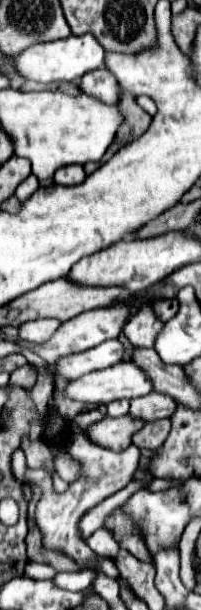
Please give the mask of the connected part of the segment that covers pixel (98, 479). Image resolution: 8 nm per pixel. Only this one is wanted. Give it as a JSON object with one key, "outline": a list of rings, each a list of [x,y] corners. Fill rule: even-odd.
{"outline":[[[158,420],[158,422],[144,424],[132,436],[132,444],[134,446],[128,446],[122,452],[112,452],[112,450],[106,450],[106,448],[96,448],[96,444],[90,444],[90,440],[86,440],[84,430],[76,428],[70,434],[70,438],[68,438],[68,454],[70,454],[72,462],[76,462],[80,466],[80,478],[70,482],[68,490],[62,492],[62,494],[54,490],[52,478],[46,472],[34,470],[34,468],[28,468],[28,466],[20,466],[18,480],[30,480],[30,482],[38,484],[40,490],[42,490],[42,496],[40,496],[40,500],[36,504],[36,522],[38,522],[42,534],[44,534],[44,546],[70,554],[82,568],[86,568],[86,566],[90,566],[94,562],[100,562],[102,572],[108,572],[112,578],[116,578],[118,576],[116,564],[112,560],[98,558],[88,548],[88,544],[84,544],[82,538],[78,536],[78,516],[82,516],[82,512],[90,510],[92,504],[102,502],[106,496],[118,492],[120,488],[124,488],[132,480],[132,474],[134,474],[134,470],[138,466],[138,458],[140,458],[140,452],[138,452],[136,446],[148,448],[148,450],[156,450],[158,446],[164,444],[168,432],[170,432],[170,420]]]}

